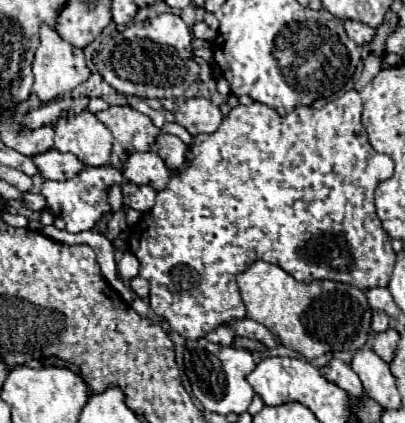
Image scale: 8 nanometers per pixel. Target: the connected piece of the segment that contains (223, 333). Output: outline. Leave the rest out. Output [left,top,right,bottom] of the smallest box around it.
[206,326,236,346]

